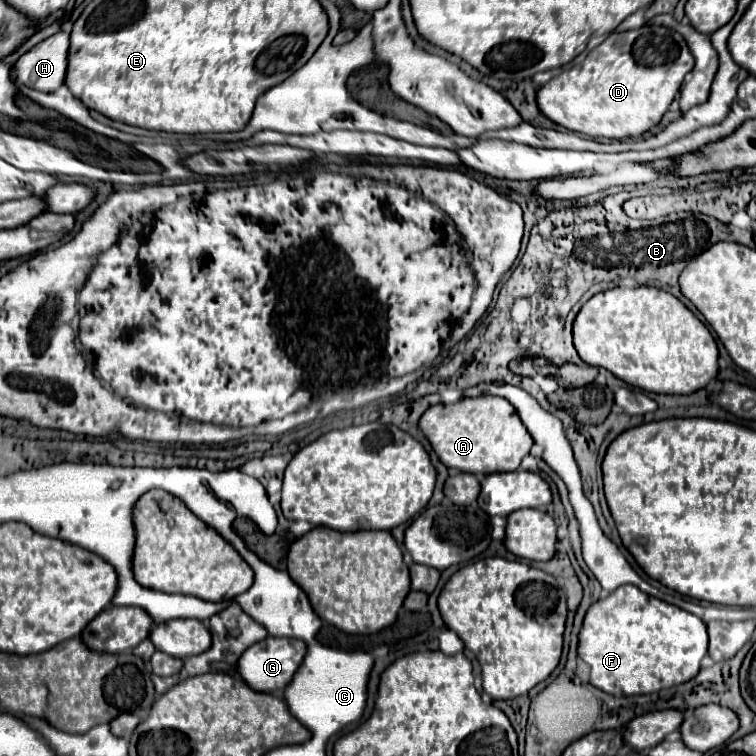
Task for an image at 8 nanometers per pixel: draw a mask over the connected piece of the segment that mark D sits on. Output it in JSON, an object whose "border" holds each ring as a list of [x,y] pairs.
{"border":[[[643,25],[609,35],[585,61],[543,85],[537,91],[537,103],[551,121],[575,133],[605,139],[639,137],[661,121],[691,69],[693,55],[677,31]]]}

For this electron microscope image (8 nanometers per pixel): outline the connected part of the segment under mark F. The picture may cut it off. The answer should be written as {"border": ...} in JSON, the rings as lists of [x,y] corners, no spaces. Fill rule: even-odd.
{"border":[[[623,585],[615,589],[607,599],[593,603],[585,615],[583,629],[579,633],[579,657],[591,667],[589,683],[611,695],[647,695],[661,691],[663,687],[681,685],[701,669],[701,659],[707,655],[709,637],[705,623],[675,605],[669,605],[657,597],[651,597],[635,585]]]}

